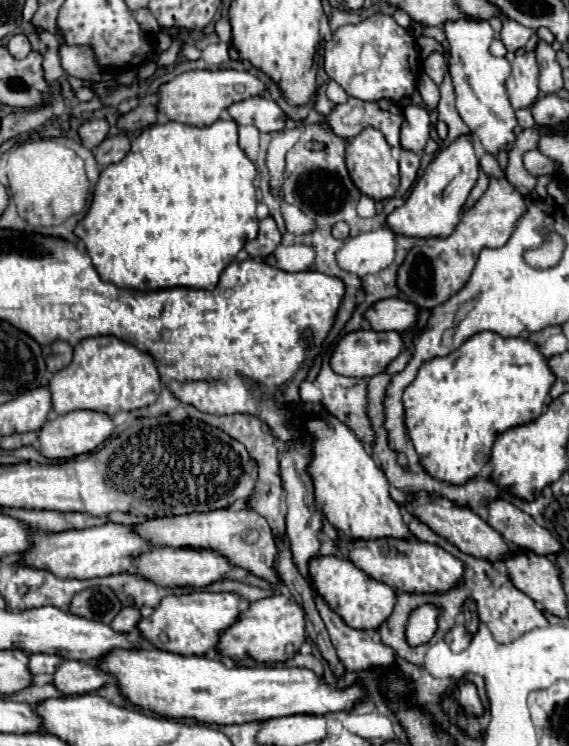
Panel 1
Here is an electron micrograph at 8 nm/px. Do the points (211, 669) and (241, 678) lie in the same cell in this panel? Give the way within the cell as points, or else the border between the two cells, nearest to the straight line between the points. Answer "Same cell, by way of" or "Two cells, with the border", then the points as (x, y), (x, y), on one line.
Same cell, by way of (224, 676)

